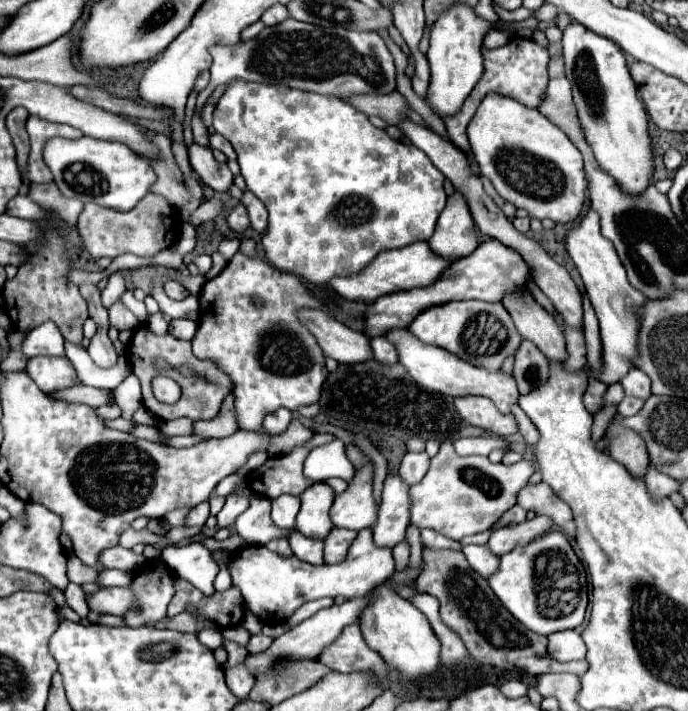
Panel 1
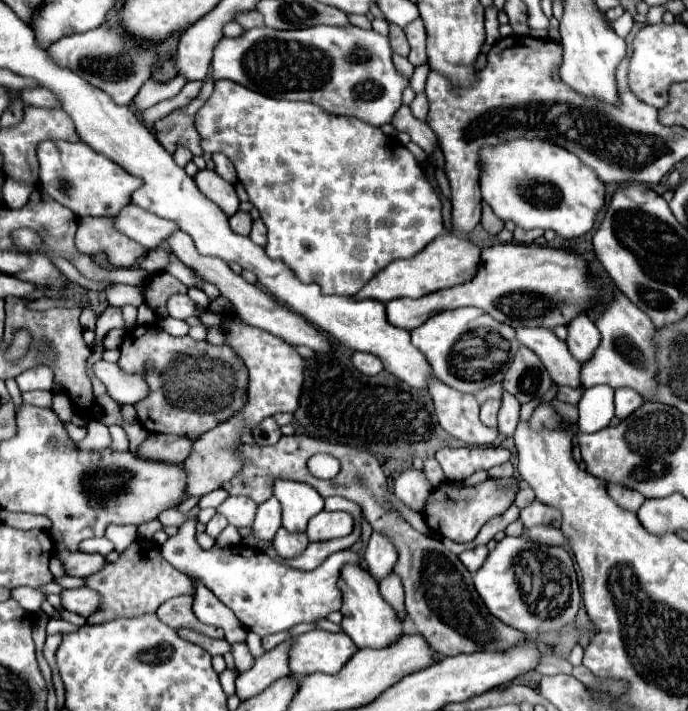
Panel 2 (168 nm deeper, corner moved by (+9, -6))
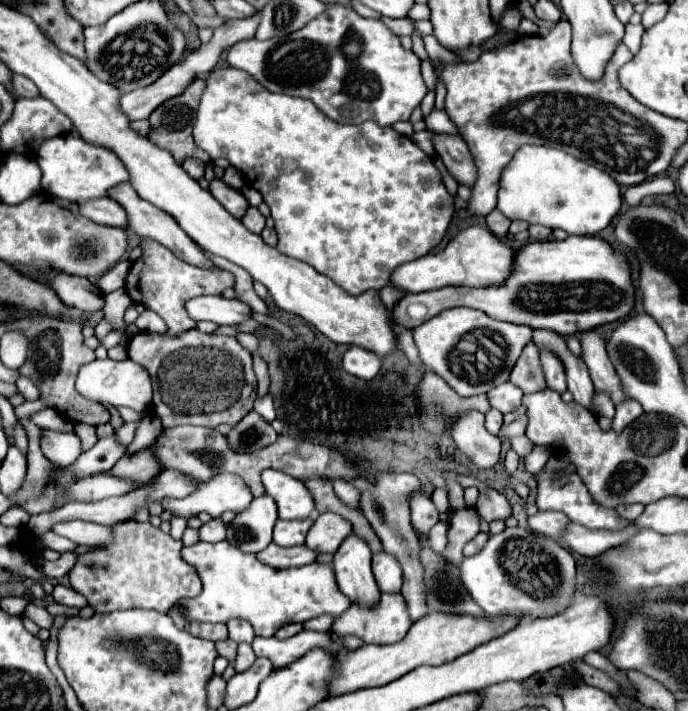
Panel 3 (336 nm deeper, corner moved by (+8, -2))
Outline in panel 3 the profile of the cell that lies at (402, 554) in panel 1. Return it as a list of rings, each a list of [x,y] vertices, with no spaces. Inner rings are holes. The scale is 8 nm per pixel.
[[[382,593],[376,609],[348,607],[334,619],[330,631],[340,637],[358,635],[364,643],[388,645],[402,639],[410,625],[410,615],[406,615],[406,599],[402,599],[402,593]]]

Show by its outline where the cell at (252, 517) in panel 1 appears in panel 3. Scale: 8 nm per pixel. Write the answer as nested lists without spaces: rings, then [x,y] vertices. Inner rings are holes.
[[[232,473],[216,475],[210,481],[200,481],[194,495],[184,499],[164,499],[162,507],[174,511],[178,517],[194,517],[200,511],[220,517],[224,511],[240,513],[252,503],[252,493],[242,481],[242,477]]]

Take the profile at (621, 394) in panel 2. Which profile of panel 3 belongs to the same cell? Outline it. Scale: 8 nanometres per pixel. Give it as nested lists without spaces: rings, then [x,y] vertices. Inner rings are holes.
[[[624,399],[616,405],[616,415],[612,419],[612,429],[622,431],[628,423],[632,423],[638,415],[642,415],[642,405],[634,399]]]

